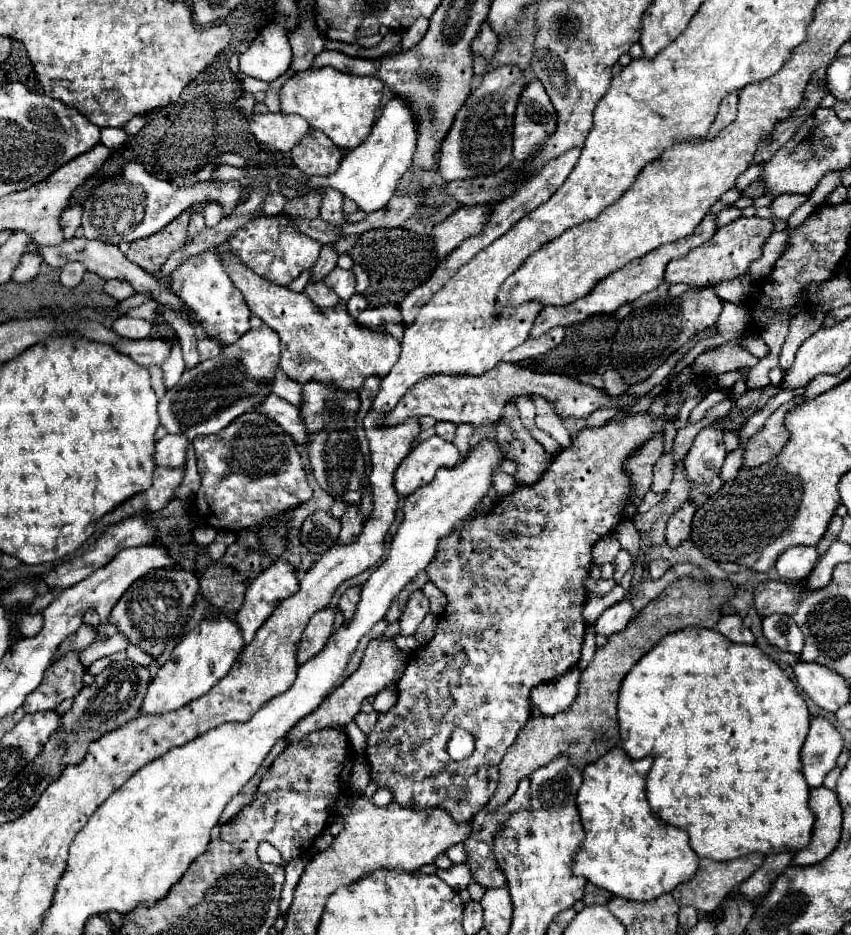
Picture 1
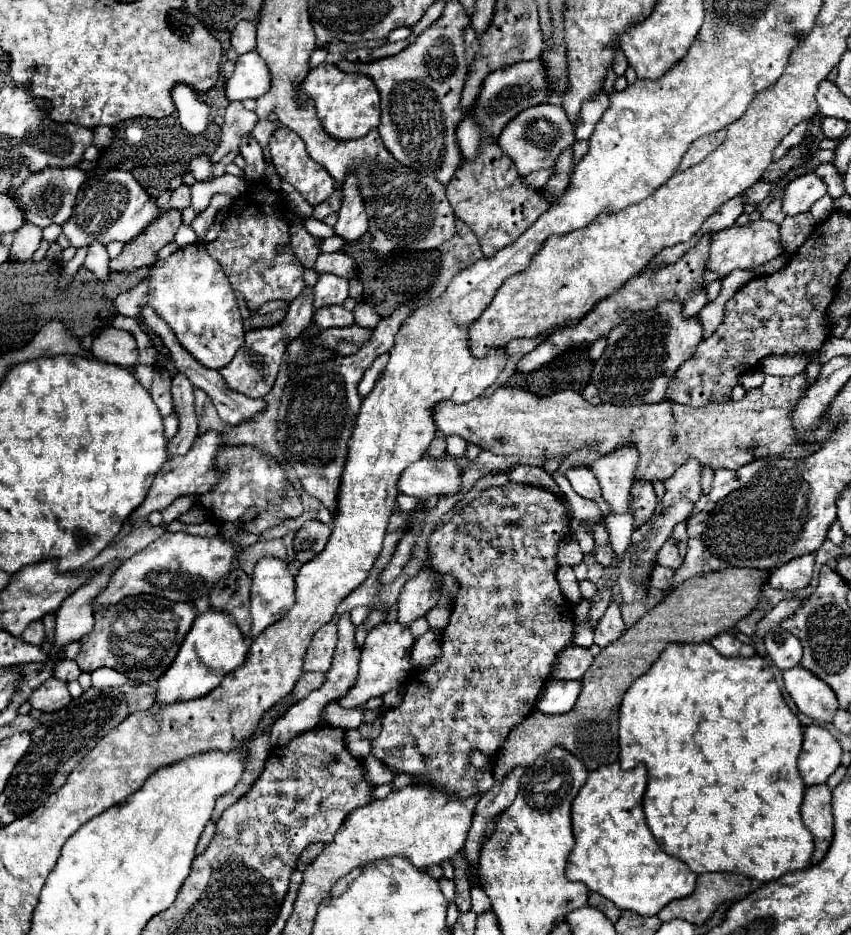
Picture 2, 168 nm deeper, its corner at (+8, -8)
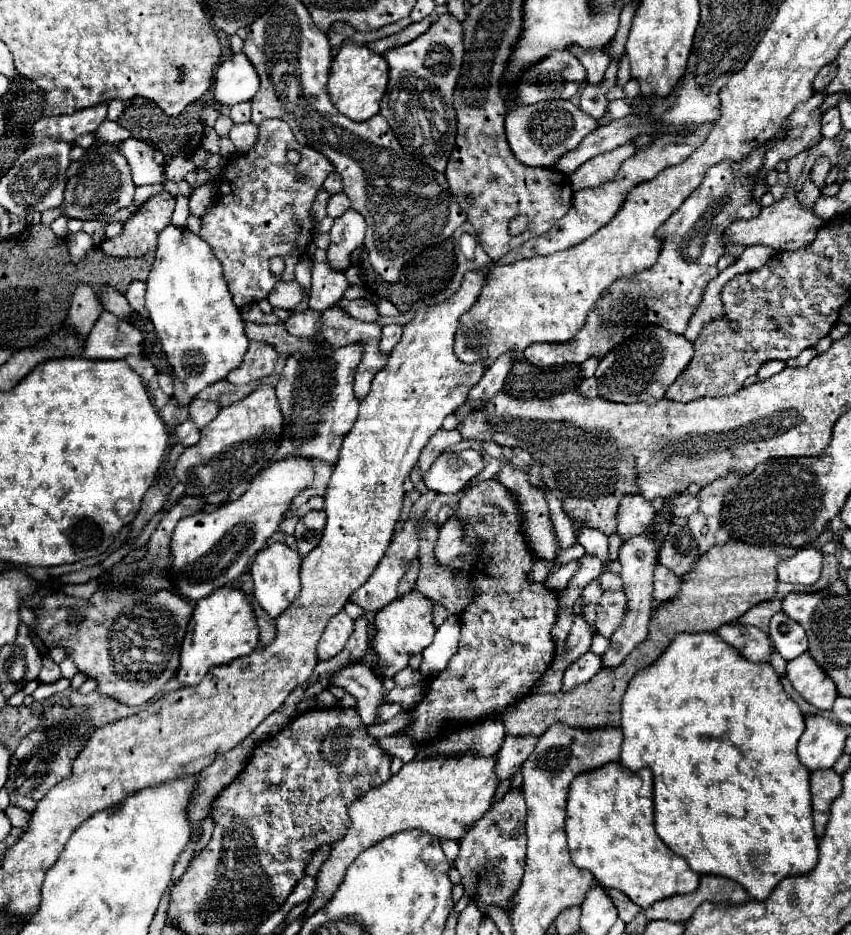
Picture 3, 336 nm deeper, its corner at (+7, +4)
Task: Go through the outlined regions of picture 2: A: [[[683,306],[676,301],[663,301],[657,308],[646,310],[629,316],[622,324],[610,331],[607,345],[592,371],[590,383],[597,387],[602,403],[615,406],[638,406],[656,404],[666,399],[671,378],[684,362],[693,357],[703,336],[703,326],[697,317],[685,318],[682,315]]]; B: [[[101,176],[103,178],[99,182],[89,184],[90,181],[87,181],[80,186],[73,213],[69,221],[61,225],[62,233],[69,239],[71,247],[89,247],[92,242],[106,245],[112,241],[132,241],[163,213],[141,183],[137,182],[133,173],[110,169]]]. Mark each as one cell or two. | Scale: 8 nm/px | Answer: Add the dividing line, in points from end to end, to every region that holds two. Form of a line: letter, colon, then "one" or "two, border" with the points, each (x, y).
A: one
B: one

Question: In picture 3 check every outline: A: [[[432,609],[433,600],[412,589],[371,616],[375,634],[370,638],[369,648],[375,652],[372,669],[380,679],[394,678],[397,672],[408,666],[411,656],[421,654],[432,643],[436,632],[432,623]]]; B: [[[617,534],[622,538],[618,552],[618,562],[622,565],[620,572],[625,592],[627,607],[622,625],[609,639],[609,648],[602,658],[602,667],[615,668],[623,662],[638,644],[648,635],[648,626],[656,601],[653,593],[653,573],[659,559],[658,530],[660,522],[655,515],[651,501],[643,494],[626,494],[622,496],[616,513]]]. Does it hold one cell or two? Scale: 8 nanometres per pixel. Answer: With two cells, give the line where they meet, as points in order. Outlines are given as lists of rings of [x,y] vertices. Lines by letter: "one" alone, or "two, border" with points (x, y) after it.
A: one
B: two, border (654, 514), (640, 534), (634, 534), (623, 541)

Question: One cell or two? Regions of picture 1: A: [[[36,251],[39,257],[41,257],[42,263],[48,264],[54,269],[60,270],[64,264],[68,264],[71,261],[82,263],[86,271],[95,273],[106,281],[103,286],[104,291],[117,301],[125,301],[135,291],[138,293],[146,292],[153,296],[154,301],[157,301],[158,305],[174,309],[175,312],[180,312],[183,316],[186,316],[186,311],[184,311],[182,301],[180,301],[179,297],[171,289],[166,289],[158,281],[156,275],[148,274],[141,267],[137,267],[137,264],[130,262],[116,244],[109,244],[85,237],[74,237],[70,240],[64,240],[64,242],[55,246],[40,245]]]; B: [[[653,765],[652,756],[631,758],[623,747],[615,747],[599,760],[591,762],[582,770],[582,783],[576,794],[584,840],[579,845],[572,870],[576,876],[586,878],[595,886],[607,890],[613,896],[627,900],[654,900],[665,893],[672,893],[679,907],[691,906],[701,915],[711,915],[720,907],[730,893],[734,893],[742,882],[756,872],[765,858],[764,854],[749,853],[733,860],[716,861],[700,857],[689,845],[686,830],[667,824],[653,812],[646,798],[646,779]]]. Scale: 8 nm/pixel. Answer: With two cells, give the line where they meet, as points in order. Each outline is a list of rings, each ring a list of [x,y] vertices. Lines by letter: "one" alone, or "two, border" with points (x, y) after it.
A: two, border (105, 280), (109, 278), (123, 279), (135, 290)
B: two, border (700, 857), (695, 873), (677, 885), (672, 892)

